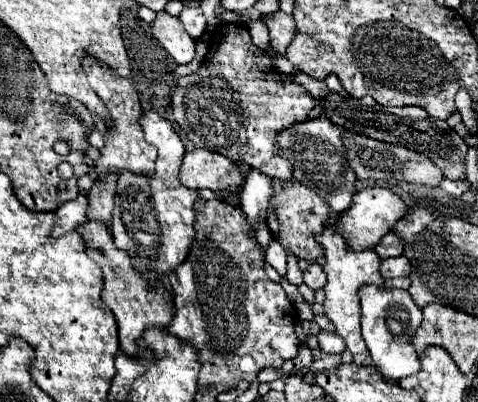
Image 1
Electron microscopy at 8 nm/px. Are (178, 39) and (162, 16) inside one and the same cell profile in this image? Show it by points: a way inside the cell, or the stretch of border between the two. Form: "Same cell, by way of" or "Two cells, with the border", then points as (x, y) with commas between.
Same cell, by way of (169, 28)

